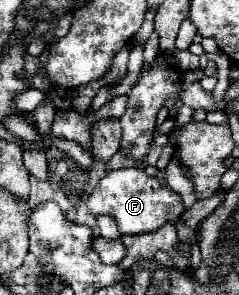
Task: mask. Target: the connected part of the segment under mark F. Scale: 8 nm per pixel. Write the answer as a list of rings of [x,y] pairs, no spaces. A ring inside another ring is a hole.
[[[117,169],[105,175],[95,191],[87,197],[87,207],[95,215],[109,215],[117,221],[121,235],[135,235],[159,229],[167,221],[177,221],[177,217],[183,213],[183,201],[181,195],[171,191],[165,185],[157,183],[157,177],[149,177],[143,169]]]

